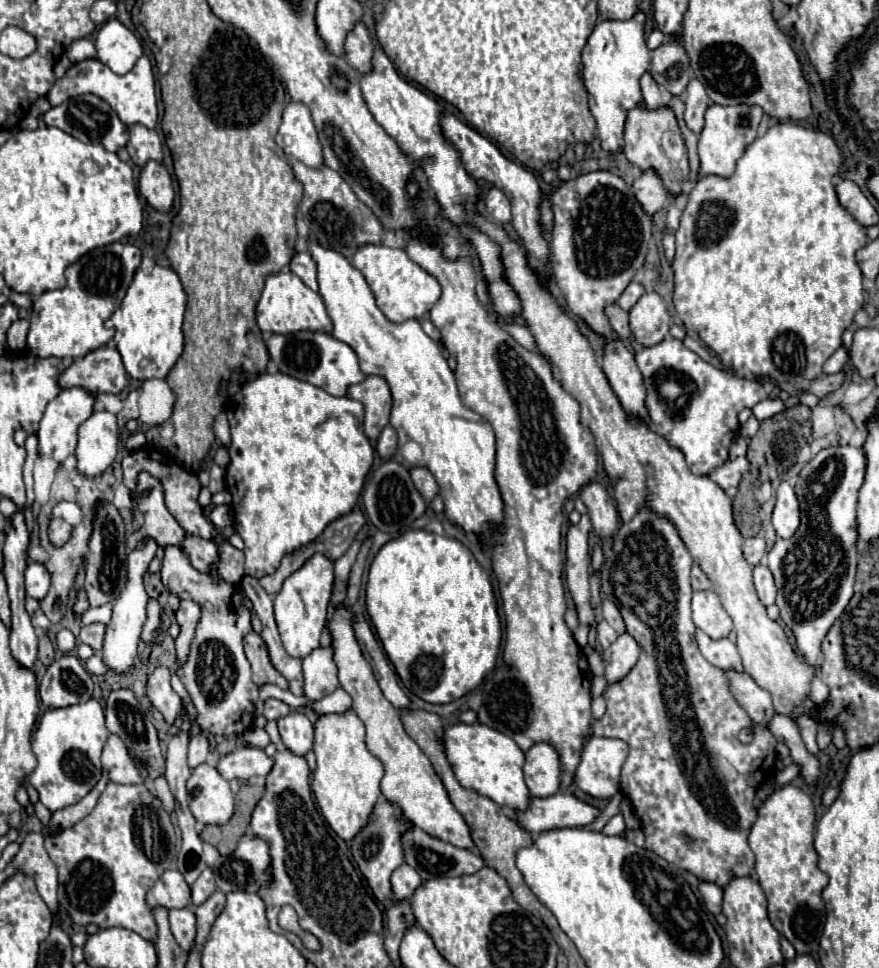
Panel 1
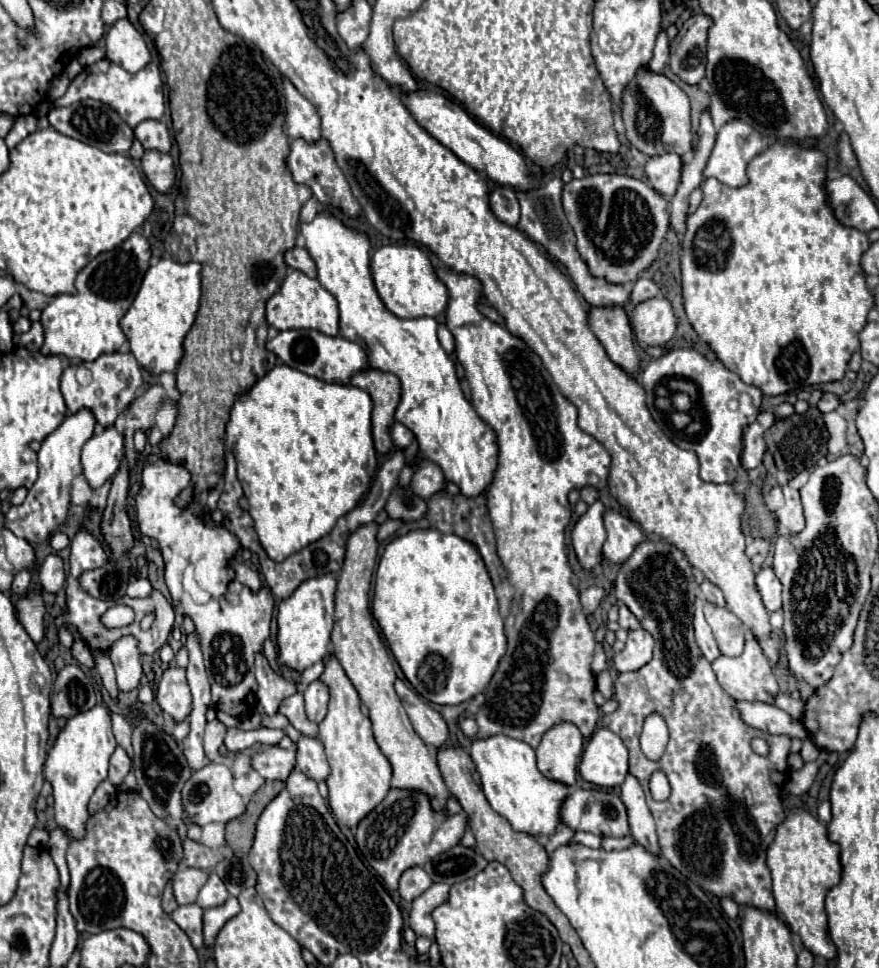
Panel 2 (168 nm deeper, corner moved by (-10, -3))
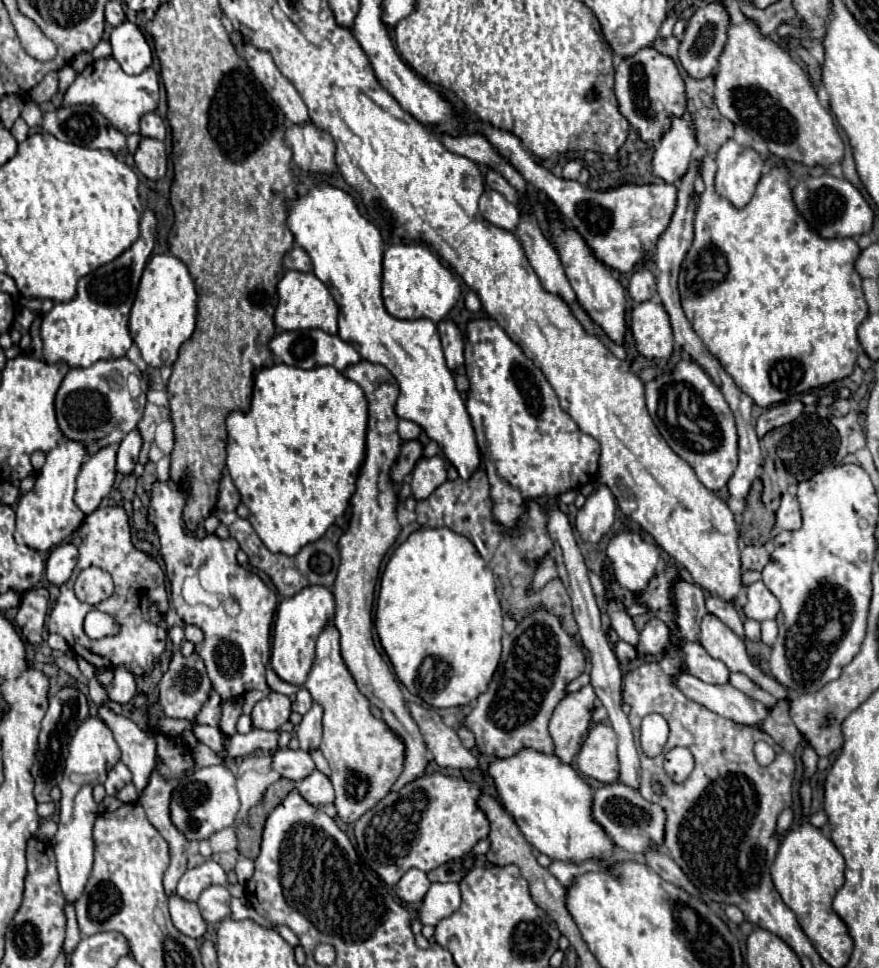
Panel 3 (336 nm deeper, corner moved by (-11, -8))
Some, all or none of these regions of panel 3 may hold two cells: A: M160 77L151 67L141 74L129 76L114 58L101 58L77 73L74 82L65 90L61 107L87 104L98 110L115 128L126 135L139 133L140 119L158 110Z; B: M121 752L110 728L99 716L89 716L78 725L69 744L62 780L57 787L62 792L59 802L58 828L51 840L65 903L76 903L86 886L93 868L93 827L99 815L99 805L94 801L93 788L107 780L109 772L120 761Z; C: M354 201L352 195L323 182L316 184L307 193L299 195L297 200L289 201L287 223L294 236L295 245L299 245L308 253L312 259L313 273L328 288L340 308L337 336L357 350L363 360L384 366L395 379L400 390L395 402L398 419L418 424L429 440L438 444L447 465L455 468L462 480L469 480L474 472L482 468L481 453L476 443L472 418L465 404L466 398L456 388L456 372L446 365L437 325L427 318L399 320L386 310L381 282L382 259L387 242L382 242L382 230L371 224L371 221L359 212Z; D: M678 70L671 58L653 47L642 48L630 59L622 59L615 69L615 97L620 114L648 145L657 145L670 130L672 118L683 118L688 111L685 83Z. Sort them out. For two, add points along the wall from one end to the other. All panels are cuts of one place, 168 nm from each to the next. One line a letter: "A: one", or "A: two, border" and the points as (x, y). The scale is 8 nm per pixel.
A: one
B: one
C: one
D: one

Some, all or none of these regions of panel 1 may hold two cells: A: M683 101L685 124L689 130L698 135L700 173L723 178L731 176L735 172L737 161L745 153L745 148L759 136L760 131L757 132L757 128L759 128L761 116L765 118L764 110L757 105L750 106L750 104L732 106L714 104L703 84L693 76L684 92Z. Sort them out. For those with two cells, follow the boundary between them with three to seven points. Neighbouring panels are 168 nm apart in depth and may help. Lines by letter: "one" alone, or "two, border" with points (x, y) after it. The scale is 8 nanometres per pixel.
A: two, border (711, 102), (703, 114), (703, 127), (698, 134)

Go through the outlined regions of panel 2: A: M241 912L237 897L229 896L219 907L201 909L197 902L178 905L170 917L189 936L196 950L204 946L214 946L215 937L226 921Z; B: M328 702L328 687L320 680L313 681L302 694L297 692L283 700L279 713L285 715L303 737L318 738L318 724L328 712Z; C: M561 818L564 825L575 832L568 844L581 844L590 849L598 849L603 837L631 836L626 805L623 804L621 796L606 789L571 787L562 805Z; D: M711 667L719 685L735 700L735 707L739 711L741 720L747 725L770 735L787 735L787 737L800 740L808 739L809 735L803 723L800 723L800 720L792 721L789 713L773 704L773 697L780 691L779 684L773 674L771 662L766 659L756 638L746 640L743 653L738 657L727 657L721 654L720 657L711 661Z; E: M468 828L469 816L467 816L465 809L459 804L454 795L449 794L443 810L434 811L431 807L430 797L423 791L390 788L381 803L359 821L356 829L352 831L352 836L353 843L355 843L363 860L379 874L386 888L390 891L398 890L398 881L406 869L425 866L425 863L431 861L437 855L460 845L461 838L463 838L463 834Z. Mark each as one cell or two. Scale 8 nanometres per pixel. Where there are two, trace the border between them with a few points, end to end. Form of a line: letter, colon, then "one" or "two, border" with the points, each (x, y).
A: two, border (204, 910), (202, 913), (204, 944)
B: two, border (302, 694), (305, 715), (311, 721), (318, 723)
C: two, border (575, 832), (583, 830), (602, 837)
D: two, border (735, 700), (762, 701), (772, 704)
E: one

